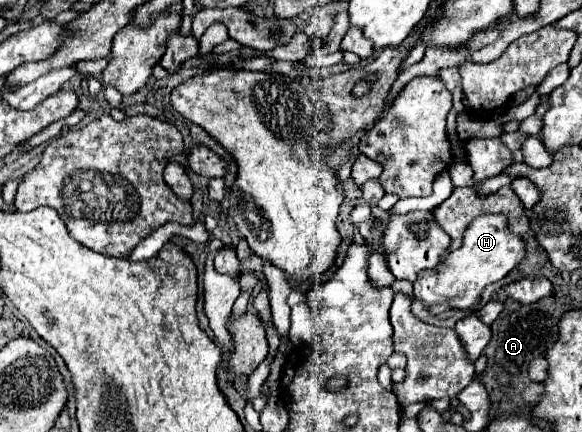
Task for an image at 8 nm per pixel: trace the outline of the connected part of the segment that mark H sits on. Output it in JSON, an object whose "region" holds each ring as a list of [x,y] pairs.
{"region":[[[485,215],[475,217],[465,235],[463,245],[453,251],[443,265],[435,267],[437,287],[435,293],[441,297],[455,299],[455,309],[475,309],[481,301],[481,291],[489,283],[497,283],[507,277],[525,257],[525,239],[521,235],[513,235],[509,231],[507,217],[503,215]]]}

